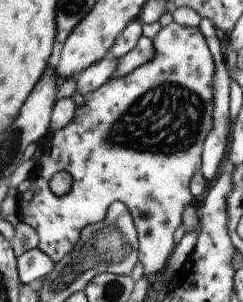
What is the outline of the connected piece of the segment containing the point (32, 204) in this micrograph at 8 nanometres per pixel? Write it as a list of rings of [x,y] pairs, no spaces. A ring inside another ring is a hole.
[[[170,23],[158,31],[152,45],[152,61],[124,77],[106,81],[94,89],[94,93],[88,93],[82,105],[74,109],[68,125],[52,131],[50,139],[46,139],[46,149],[38,159],[34,177],[30,179],[32,189],[22,193],[20,209],[24,223],[30,223],[40,233],[40,249],[48,253],[54,263],[60,263],[74,249],[84,227],[102,223],[108,207],[116,201],[124,203],[134,219],[134,227],[138,231],[138,261],[144,267],[144,275],[156,277],[162,273],[174,253],[174,231],[182,223],[184,207],[188,207],[194,199],[188,191],[188,181],[194,171],[200,171],[202,145],[212,129],[214,61],[198,27]],[[58,171],[66,171],[72,179],[70,191],[60,197],[52,195],[48,189],[50,177]]]

